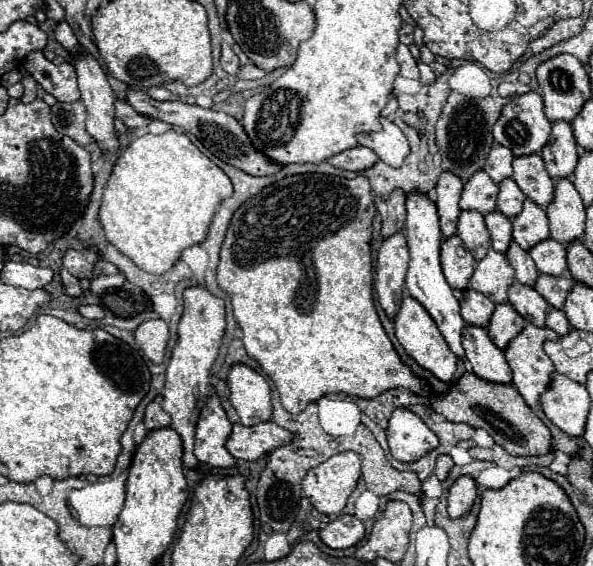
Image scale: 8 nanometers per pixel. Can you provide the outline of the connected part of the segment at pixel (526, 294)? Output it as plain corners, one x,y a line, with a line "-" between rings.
515,282
509,288
509,302
529,324
545,328
545,316
547,316
549,304
535,288

